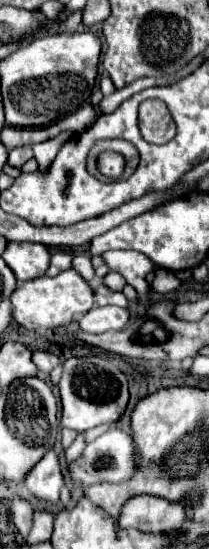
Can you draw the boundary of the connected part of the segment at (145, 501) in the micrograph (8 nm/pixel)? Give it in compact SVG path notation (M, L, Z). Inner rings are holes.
M136 495L124 503L118 525L122 529L134 527L144 533L160 533L180 529L186 519L188 515L180 503L170 503L152 495Z

